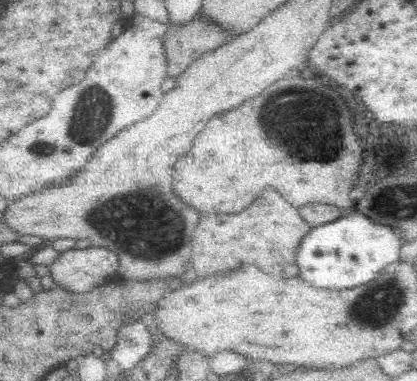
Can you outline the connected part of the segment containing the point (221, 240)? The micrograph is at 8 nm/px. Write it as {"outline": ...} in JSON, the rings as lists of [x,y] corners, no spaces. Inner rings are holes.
{"outline":[[[264,191],[254,203],[250,203],[250,207],[246,207],[246,211],[238,215],[204,215],[198,221],[192,239],[190,261],[194,263],[196,273],[210,277],[210,273],[220,273],[230,267],[236,269],[244,265],[256,265],[268,275],[280,275],[284,279],[296,277],[298,267],[294,267],[294,255],[298,251],[302,235],[306,235],[310,227],[318,227],[340,218],[340,208],[332,205],[310,203],[300,207],[298,211],[286,201],[282,207],[280,195],[276,191]],[[282,225],[284,229],[280,229]]]}

